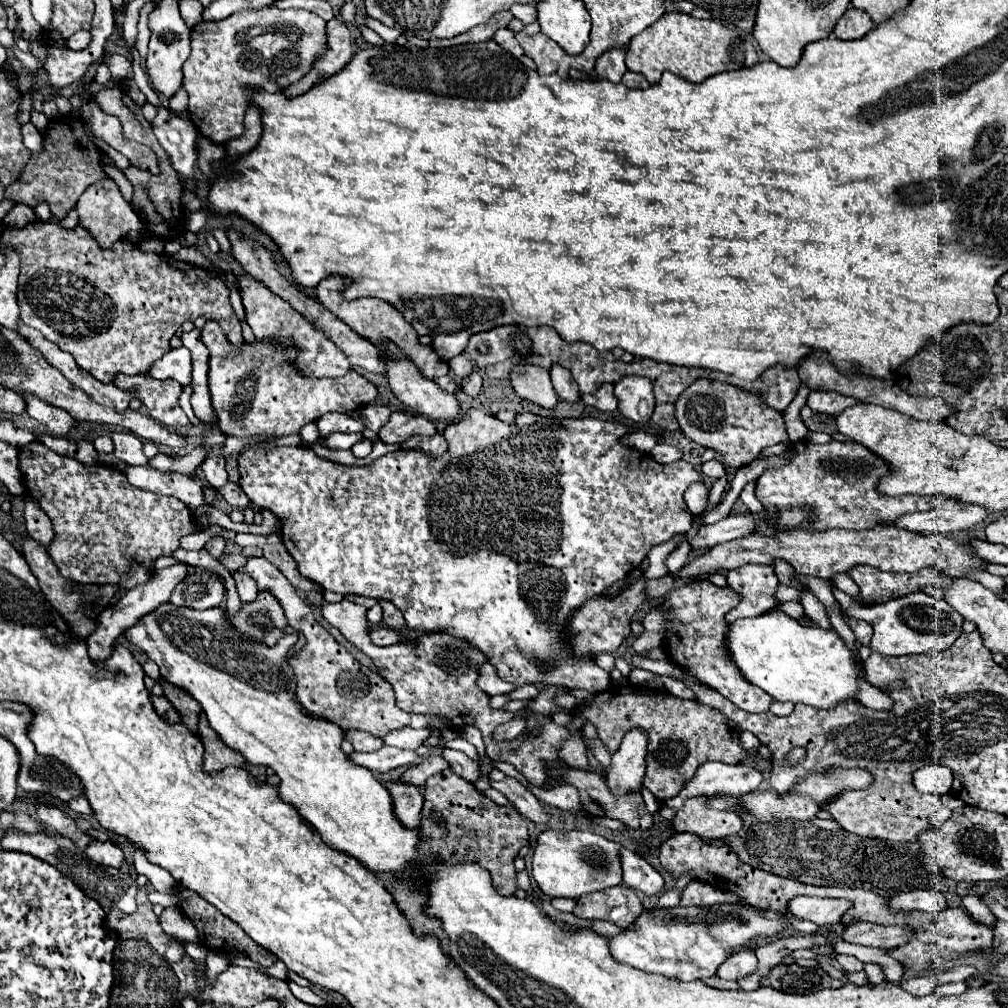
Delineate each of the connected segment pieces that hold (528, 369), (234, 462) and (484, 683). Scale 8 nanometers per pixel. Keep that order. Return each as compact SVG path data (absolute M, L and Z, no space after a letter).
M516 366L512 374L512 386L520 398L530 400L546 410L552 410L558 404L558 394L554 392L548 370L538 366Z
M250 446L242 448L242 450L236 450L234 454L230 454L226 458L226 472L228 472L228 480L234 482L236 486L240 486L240 470L238 470L238 458L244 454L244 450L248 450Z
M482 666L480 674L478 674L478 682L476 682L488 696L494 694L506 694L506 684L494 674L492 666Z

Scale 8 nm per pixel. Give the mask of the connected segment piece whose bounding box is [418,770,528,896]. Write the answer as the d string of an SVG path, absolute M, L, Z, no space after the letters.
M452 770L434 774L426 780L422 822L420 822L418 852L442 858L450 864L476 862L484 870L490 870L492 886L500 896L514 896L516 892L516 868L514 858L520 848L528 846L528 824L514 810L514 806L498 806L484 794L480 794L472 782L456 776Z

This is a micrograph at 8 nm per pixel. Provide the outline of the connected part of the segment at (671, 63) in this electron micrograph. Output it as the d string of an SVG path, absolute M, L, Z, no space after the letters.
M666 12L658 22L630 40L626 54L628 70L644 74L652 84L660 80L664 70L674 72L690 82L702 82L718 72L748 68L756 62L758 56L750 40L740 38L738 32L722 26L716 20L700 20L684 12Z

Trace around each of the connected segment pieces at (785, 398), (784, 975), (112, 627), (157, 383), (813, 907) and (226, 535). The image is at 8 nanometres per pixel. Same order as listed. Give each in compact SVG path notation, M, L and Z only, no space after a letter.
M774 364L754 382L738 380L732 376L732 380L728 380L728 384L734 384L748 392L760 392L768 406L784 412L800 388L800 378L794 368L790 368L786 364Z
M798 964L776 966L768 976L760 980L760 986L772 986L776 990L784 990L788 994L814 994L822 988L840 988L840 980L832 980L822 968L802 968Z
M178 564L172 568L164 568L164 570L156 570L154 572L154 582L148 582L146 586L136 586L134 590L128 590L126 594L122 594L118 598L118 602L106 606L100 616L98 616L98 628L86 638L88 642L88 650L90 656L94 658L94 662L106 660L110 656L110 650L114 648L114 642L120 634L124 634L128 628L132 628L140 618L144 618L146 614L150 614L152 610L156 610L160 604L168 602L172 590L176 588L176 584L186 576L188 572L188 564Z
M116 374L112 384L118 386L120 390L134 394L134 398L142 400L148 416L160 422L162 426L168 426L170 430L182 430L190 424L188 416L180 408L182 386L178 382L154 380L148 374L138 376Z
M796 896L788 902L788 916L798 920L810 920L820 928L836 926L842 915L852 904L844 899L812 898L812 896Z
M210 526L208 530L204 528L202 532L196 532L196 534L190 534L190 536L182 538L182 548L186 548L186 550L202 550L214 536L220 536L220 538L224 538L228 542L236 534L226 530L226 528L222 528L222 526Z

